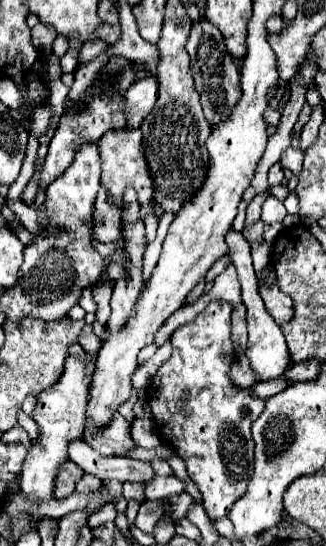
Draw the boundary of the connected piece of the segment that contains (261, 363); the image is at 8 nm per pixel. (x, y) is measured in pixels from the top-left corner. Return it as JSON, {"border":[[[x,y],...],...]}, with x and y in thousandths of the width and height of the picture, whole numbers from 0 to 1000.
{"border":[[[706,419],[706,430],[693,430],[693,445],[699,445],[699,463],[712,467],[712,478],[718,478],[724,496],[730,496],[730,515],[742,522],[742,551],[748,551],[748,559],[761,566],[761,639],[755,639],[755,654],[761,654],[767,672],[785,683],[791,698],[853,694],[883,676],[890,650],[883,650],[877,625],[871,625],[871,614],[865,614],[859,599],[847,595],[834,577],[816,570],[810,551],[804,551],[804,544],[791,537],[791,511],[785,511],[785,496],[773,489],[767,445],[742,434],[742,427],[712,423],[712,419]]]}

